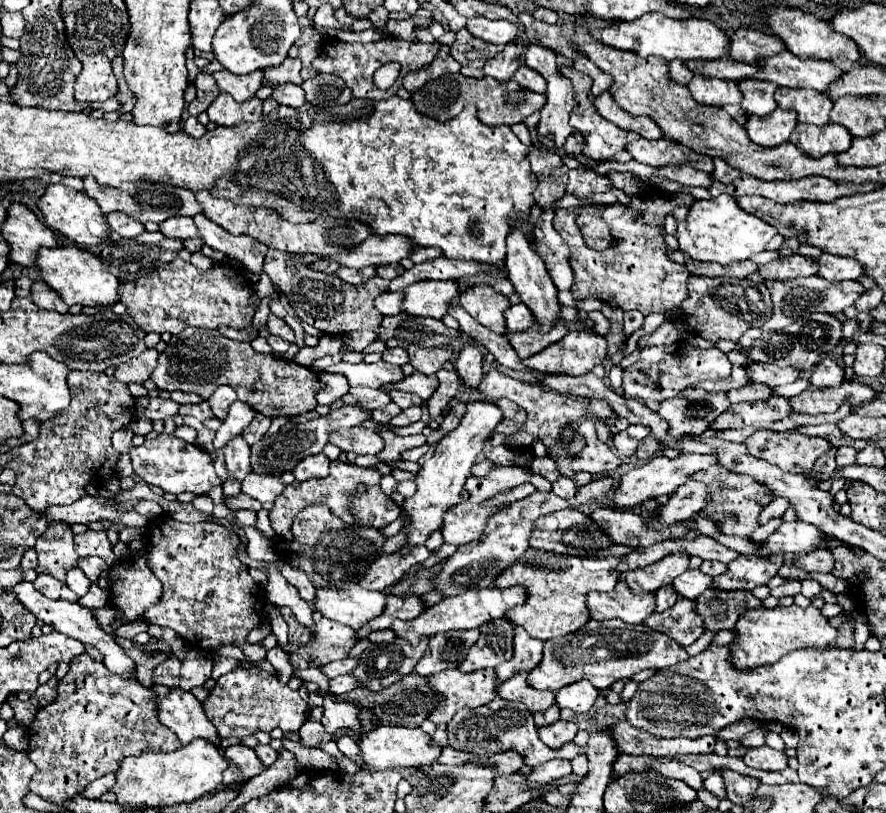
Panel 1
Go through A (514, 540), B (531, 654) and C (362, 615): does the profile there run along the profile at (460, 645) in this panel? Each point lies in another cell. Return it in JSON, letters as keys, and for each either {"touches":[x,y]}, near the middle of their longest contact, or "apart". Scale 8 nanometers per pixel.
{"A":"apart","B":"apart","C":"apart"}

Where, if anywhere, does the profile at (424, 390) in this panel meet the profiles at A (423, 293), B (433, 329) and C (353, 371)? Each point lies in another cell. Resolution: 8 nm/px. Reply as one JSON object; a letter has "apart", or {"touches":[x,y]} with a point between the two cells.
{"A":"apart","B":"apart","C":{"touches":[393,382]}}

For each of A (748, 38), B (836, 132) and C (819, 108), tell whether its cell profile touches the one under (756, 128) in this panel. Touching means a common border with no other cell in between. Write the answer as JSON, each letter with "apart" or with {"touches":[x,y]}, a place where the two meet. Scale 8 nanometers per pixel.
{"A":"apart","B":{"touches":[792,131]},"C":{"touches":[790,109]}}

